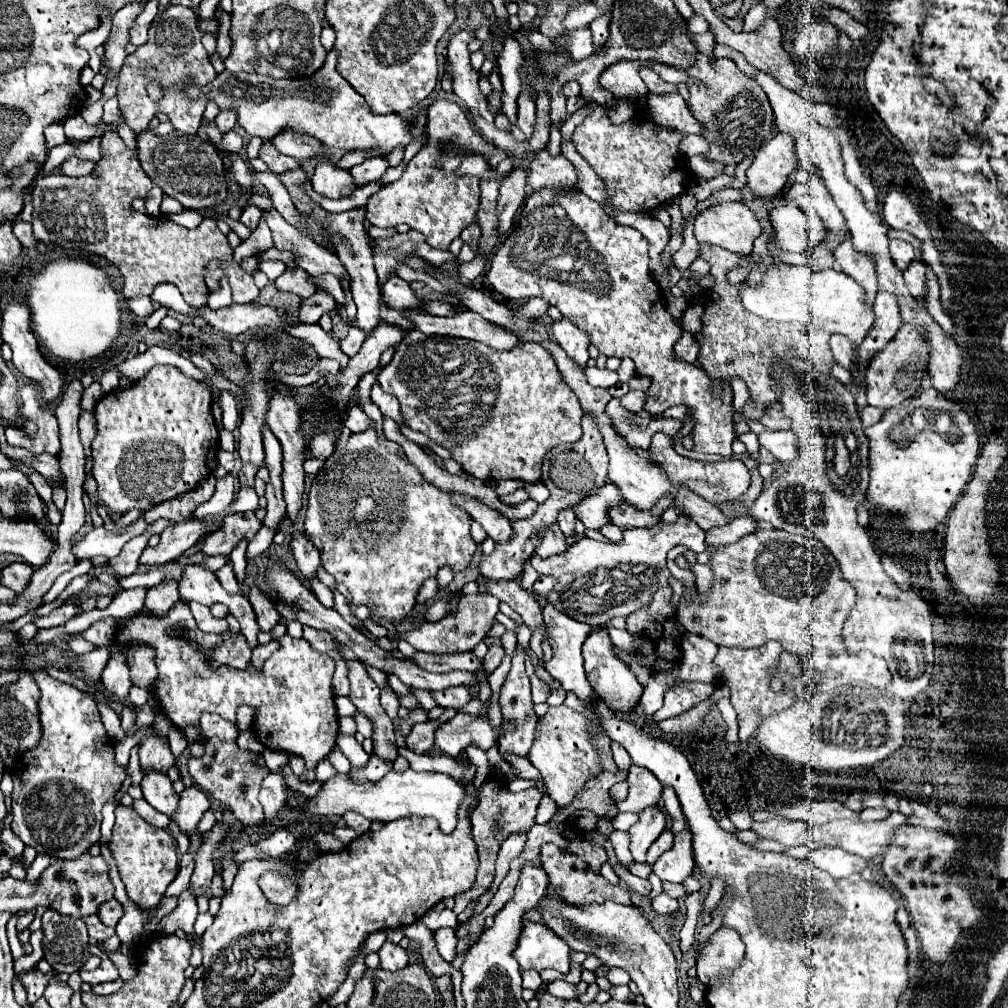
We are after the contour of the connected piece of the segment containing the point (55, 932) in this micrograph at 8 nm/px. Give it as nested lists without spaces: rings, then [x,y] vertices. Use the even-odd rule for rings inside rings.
[[[56,910],[42,914],[42,950],[48,964],[58,974],[78,972],[90,958],[86,924],[80,918],[60,916]]]

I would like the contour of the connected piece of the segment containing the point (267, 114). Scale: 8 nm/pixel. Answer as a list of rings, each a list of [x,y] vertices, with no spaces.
[[[330,50],[324,66],[316,74],[312,74],[310,78],[302,78],[302,80],[272,80],[270,76],[262,76],[262,74],[256,74],[256,72],[248,74],[248,72],[224,70],[206,88],[188,86],[188,96],[196,98],[200,92],[208,92],[208,98],[214,100],[222,110],[236,110],[240,126],[246,128],[246,132],[250,136],[258,136],[264,142],[268,142],[280,130],[292,128],[294,132],[310,134],[314,138],[318,138],[324,146],[338,148],[338,150],[366,150],[366,148],[376,146],[384,154],[388,154],[398,144],[402,144],[402,146],[410,144],[412,142],[412,136],[410,136],[412,124],[406,124],[404,118],[400,118],[398,114],[384,114],[384,116],[382,114],[372,114],[368,104],[364,102],[364,98],[358,92],[354,92],[354,88],[350,88],[350,84],[336,72],[336,60],[338,60],[338,52]]]

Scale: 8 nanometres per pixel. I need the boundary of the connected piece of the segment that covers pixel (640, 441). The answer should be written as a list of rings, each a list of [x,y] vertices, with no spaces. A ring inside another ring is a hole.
[[[612,398],[606,408],[608,418],[612,420],[612,426],[624,440],[628,442],[630,448],[650,448],[652,436],[660,430],[666,436],[674,436],[680,428],[682,422],[674,418],[658,418],[658,416],[648,416],[640,418],[638,414],[626,410],[618,398]]]

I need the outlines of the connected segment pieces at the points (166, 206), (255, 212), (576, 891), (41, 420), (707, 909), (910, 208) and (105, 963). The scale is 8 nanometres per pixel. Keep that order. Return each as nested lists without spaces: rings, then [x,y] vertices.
[[[164,196],[164,200],[162,200],[162,206],[160,206],[160,210],[164,212],[164,214],[180,214],[184,208],[182,208],[182,204],[176,200],[176,198],[170,198],[170,196]]]
[[[242,206],[242,216],[240,216],[240,222],[250,226],[250,228],[256,228],[258,220],[262,216],[262,210],[258,206]]]
[[[548,842],[540,848],[540,858],[542,858],[542,866],[550,878],[546,896],[552,896],[552,892],[560,892],[564,896],[564,900],[568,900],[568,904],[594,904],[594,902],[604,904],[608,900],[612,900],[616,904],[632,904],[632,900],[630,900],[632,894],[628,888],[608,882],[604,876],[600,876],[592,868],[588,868],[588,864],[584,864],[584,860],[580,860],[580,856],[564,852],[556,844]]]
[[[24,384],[20,388],[20,400],[20,424],[6,426],[8,444],[28,448],[30,452],[58,456],[58,422],[52,408],[36,398],[36,384]]]
[[[716,877],[711,881],[709,893],[703,903],[704,914],[711,913],[712,909],[717,905],[722,897],[724,890],[724,882],[722,879]]]
[[[900,190],[888,192],[888,196],[884,200],[884,220],[888,226],[892,226],[896,230],[906,230],[922,242],[920,252],[922,252],[924,260],[928,262],[928,266],[932,266],[936,270],[936,264],[942,264],[940,252],[934,246],[934,240],[930,236],[930,228],[926,226],[920,210],[912,204],[910,196],[906,196]]]
[[[92,946],[92,954],[100,956],[102,964],[96,970],[92,970],[92,972],[80,972],[82,980],[92,984],[92,986],[100,984],[100,982],[112,982],[112,980],[116,980],[118,978],[118,968],[112,964],[112,960],[104,952],[100,952],[96,946]]]

